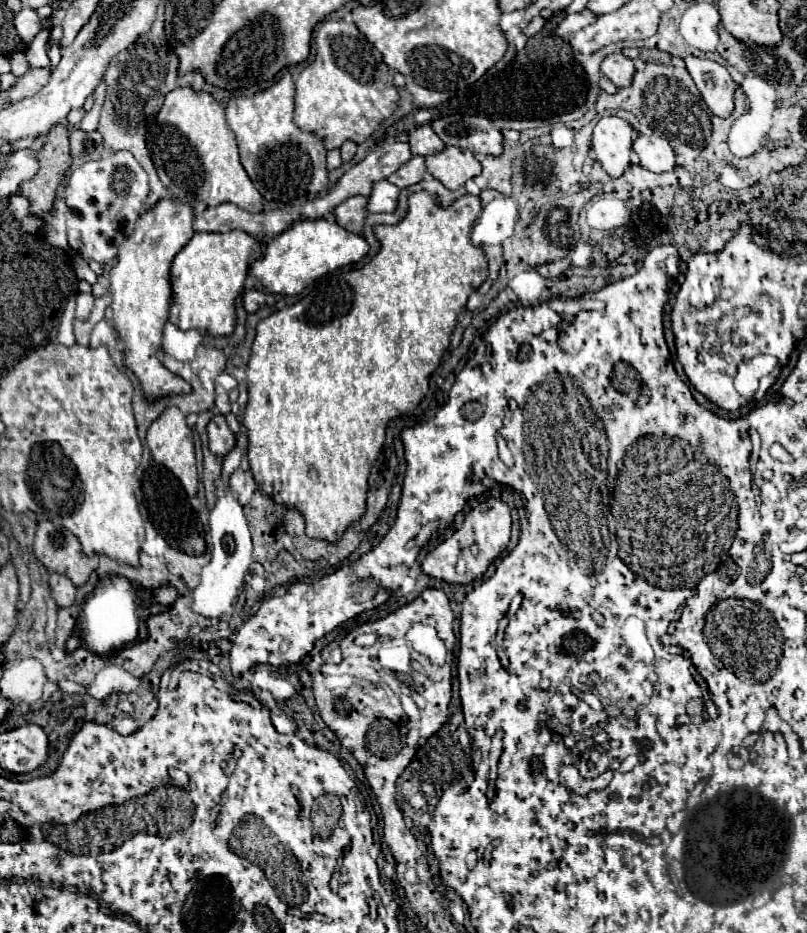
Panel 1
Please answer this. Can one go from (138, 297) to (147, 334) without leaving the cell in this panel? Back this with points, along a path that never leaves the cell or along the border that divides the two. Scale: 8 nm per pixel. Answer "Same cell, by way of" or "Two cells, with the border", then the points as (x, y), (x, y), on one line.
Same cell, by way of (146, 315)

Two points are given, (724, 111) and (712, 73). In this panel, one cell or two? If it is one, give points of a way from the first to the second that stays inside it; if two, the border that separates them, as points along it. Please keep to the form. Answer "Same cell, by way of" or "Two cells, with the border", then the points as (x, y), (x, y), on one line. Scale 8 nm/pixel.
Same cell, by way of (725, 102)

